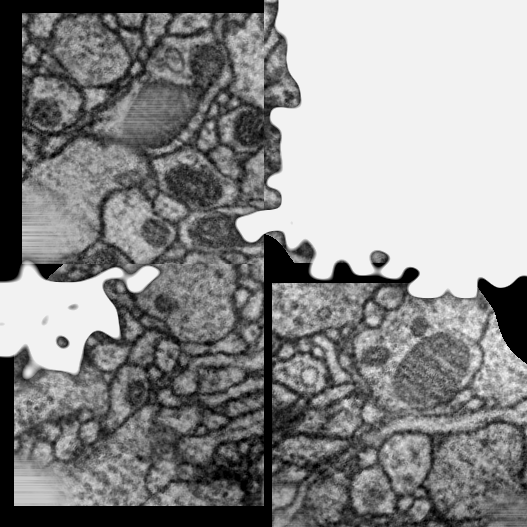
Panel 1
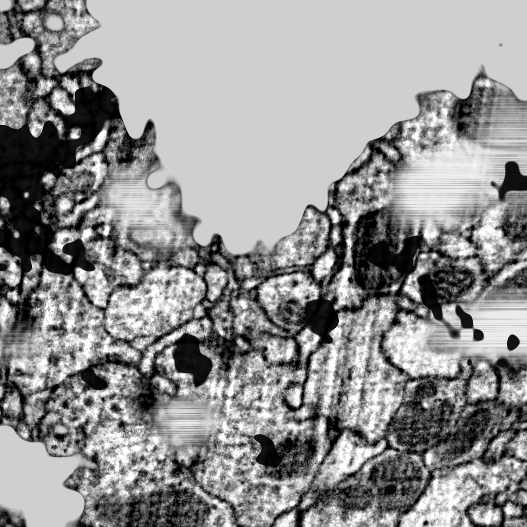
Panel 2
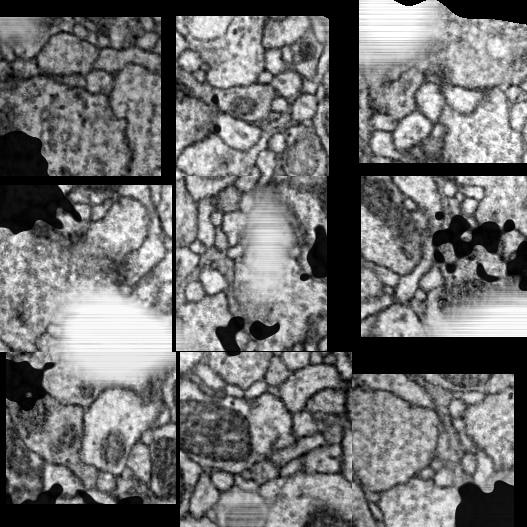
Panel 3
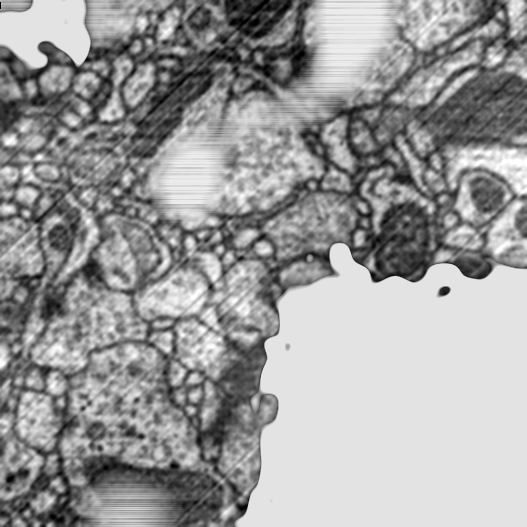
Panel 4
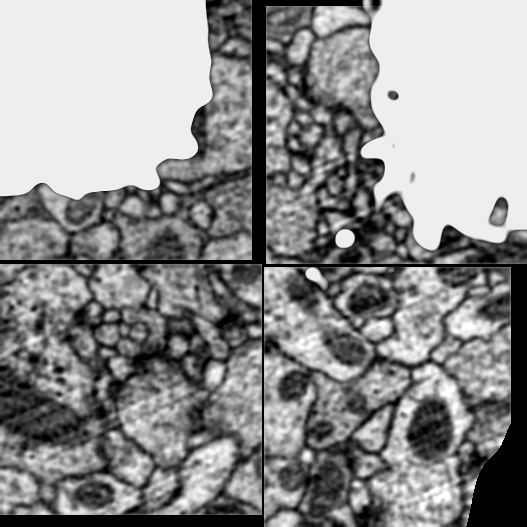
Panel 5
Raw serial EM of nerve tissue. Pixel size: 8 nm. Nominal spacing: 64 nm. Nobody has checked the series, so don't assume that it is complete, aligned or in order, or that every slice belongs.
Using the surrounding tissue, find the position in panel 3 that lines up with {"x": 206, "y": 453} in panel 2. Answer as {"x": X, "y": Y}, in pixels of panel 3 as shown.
{"x": 33, "y": 234}

